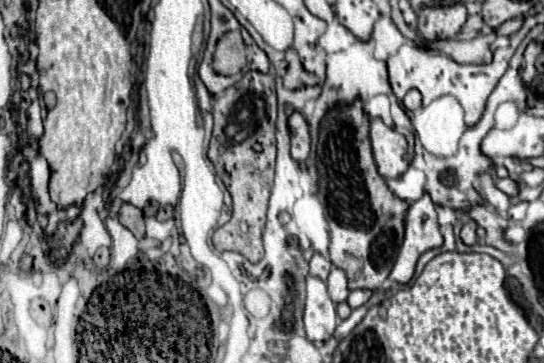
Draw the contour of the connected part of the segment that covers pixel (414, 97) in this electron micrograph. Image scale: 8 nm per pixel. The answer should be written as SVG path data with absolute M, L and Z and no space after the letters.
M416 89L408 91L406 97L402 99L402 105L404 105L404 109L408 109L408 111L416 111L416 109L422 105L422 97L420 97L420 93L418 93Z

